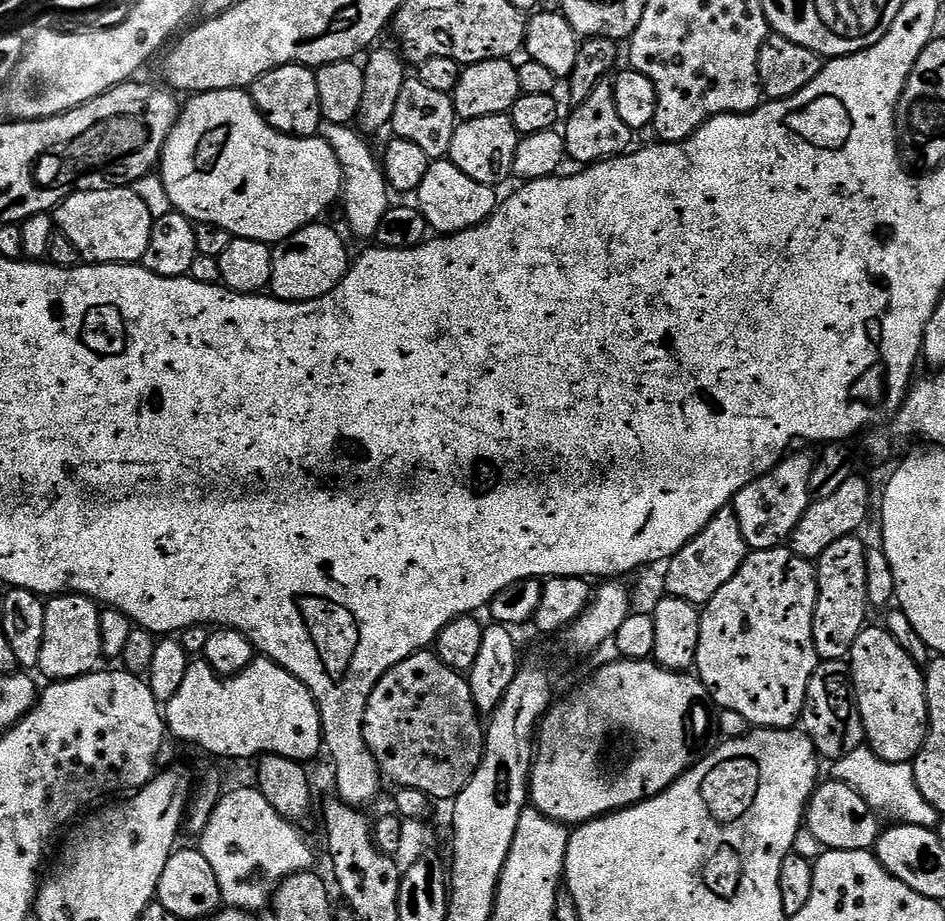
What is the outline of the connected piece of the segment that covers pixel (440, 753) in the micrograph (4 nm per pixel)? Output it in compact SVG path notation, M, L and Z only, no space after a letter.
M432 650L415 652L385 674L378 686L374 686L364 715L366 746L378 762L381 777L385 781L393 780L400 788L416 788L429 798L454 798L470 782L484 753L485 731L467 679L446 666Z

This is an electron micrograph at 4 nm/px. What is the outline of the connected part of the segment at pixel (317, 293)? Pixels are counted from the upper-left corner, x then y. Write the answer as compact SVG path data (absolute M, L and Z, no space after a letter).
M325 222L308 224L302 230L298 230L290 238L286 238L281 244L272 248L272 282L271 295L278 300L317 300L348 273L350 255L344 240Z

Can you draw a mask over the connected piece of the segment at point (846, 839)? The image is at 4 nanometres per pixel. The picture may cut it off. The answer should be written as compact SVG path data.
M831 778L817 783L806 813L806 827L814 830L814 838L818 838L825 849L834 852L867 852L875 849L882 831L880 820L878 813L853 788Z

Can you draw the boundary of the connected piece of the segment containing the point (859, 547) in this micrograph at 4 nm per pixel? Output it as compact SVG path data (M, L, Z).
M859 535L838 538L834 546L826 549L819 560L815 561L816 569L816 609L814 610L814 646L820 660L848 660L858 634L869 623L870 605L866 594L866 558L868 548L860 541Z

